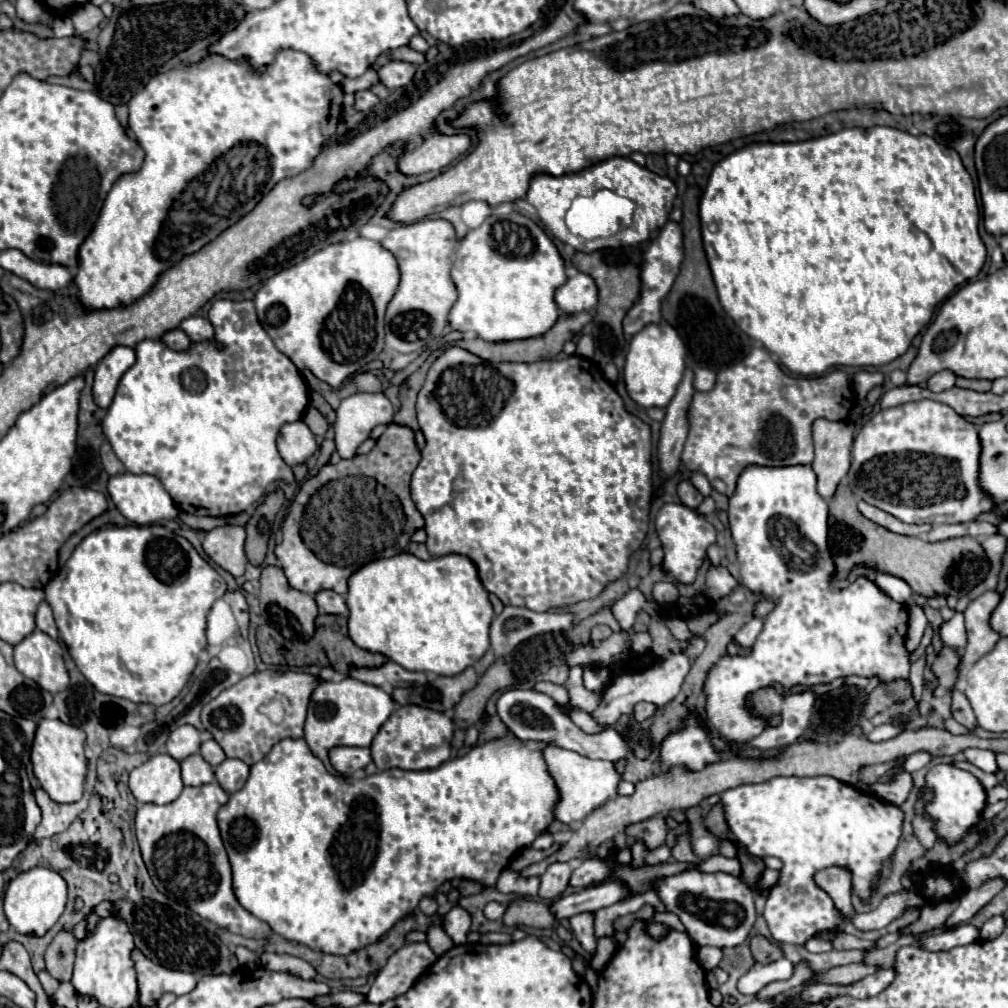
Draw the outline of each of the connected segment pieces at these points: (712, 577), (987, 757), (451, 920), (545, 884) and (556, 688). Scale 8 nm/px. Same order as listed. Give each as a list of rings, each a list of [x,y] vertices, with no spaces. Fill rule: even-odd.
[[[718,566],[718,568],[710,568],[708,570],[708,576],[706,576],[706,588],[704,588],[704,594],[710,598],[710,600],[718,600],[722,596],[726,596],[732,588],[736,588],[736,580],[728,574],[726,568]]]
[[[968,748],[964,750],[964,756],[968,762],[978,766],[984,772],[996,772],[996,754],[992,750],[980,750],[980,748]]]
[[[460,904],[452,906],[452,910],[444,916],[444,930],[446,934],[454,940],[454,944],[466,944],[466,936],[470,932],[470,924],[472,924],[472,916],[466,908],[462,908]]]
[[[560,862],[550,864],[548,870],[540,876],[540,892],[538,892],[538,896],[544,898],[544,900],[558,898],[568,886],[568,874],[572,874],[570,864],[560,864]]]
[[[541,681],[534,686],[534,689],[548,694],[559,704],[566,705],[569,702],[568,692],[562,685]]]

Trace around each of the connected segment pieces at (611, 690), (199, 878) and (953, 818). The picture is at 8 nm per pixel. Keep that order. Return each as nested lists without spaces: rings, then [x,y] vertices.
[[[674,654],[670,656],[668,660],[660,660],[656,662],[654,666],[646,668],[646,670],[638,670],[638,672],[626,672],[626,670],[620,670],[612,684],[608,686],[600,706],[592,712],[592,718],[596,724],[600,726],[614,726],[616,720],[622,716],[622,714],[630,714],[632,708],[638,704],[638,702],[652,702],[656,706],[664,706],[668,704],[670,700],[676,698],[676,694],[680,692],[680,686],[682,686],[682,680],[684,676],[688,674],[690,670],[690,664],[688,664],[688,658],[684,654]]]
[[[210,782],[204,786],[186,786],[182,794],[164,806],[158,804],[142,804],[136,810],[136,838],[142,850],[142,858],[146,862],[146,868],[150,872],[150,878],[154,886],[166,894],[168,898],[186,904],[190,910],[200,914],[202,918],[218,924],[220,928],[226,928],[234,934],[248,936],[248,938],[260,938],[270,932],[270,926],[252,916],[248,910],[244,910],[234,892],[232,892],[232,872],[230,872],[230,862],[220,838],[220,830],[216,824],[216,812],[220,806],[228,802],[228,794],[222,790],[218,782]]]
[[[938,764],[928,770],[926,786],[930,786],[934,790],[934,798],[926,804],[922,802],[922,798],[918,798],[916,812],[922,812],[922,810],[928,812],[936,820],[938,836],[948,840],[950,844],[958,842],[980,820],[980,814],[986,806],[986,792],[984,792],[982,784],[966,770],[960,770],[952,764]]]

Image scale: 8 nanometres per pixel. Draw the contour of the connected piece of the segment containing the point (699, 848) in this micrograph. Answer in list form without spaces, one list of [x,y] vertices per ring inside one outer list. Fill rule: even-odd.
[[[694,806],[686,810],[688,816],[688,826],[692,832],[692,848],[700,856],[700,860],[710,858],[712,854],[718,854],[718,838],[708,832],[704,826],[704,816],[702,816],[702,806]]]

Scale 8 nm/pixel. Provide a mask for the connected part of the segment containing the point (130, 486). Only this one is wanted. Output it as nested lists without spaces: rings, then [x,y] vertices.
[[[116,474],[108,480],[108,494],[122,516],[136,524],[152,524],[178,516],[172,498],[160,480],[150,474]]]

